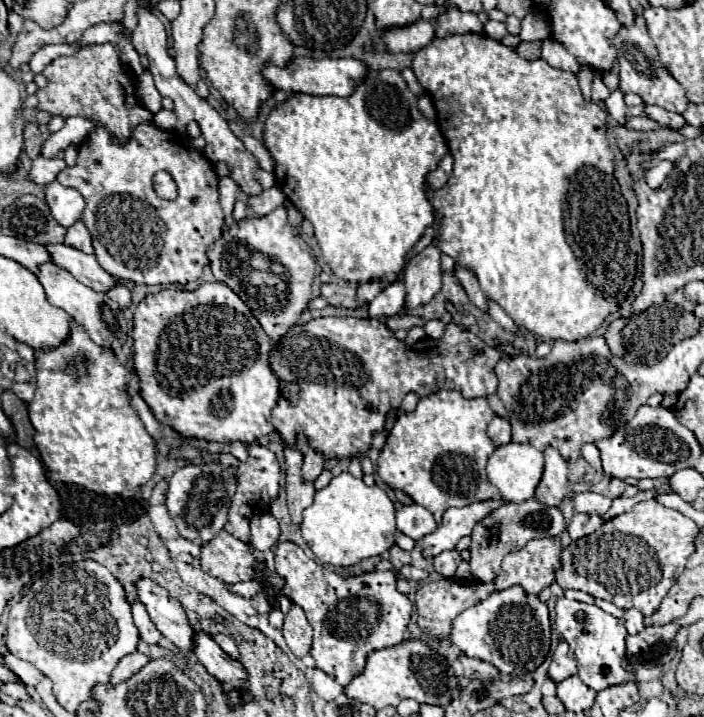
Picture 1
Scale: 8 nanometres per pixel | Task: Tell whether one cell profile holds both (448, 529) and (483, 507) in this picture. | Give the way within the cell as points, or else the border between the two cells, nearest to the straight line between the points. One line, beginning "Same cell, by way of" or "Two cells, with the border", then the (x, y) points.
Same cell, by way of (456, 529)

